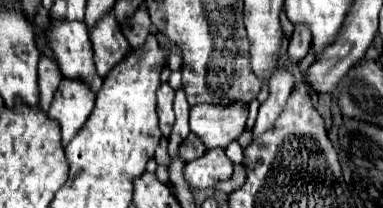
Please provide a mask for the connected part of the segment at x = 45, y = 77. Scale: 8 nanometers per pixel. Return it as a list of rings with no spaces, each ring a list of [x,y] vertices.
[[[42,56],[40,64],[38,64],[38,86],[40,86],[40,108],[42,108],[42,112],[50,110],[54,94],[60,86],[60,80],[62,80],[62,74],[56,68],[56,64],[50,58]]]

